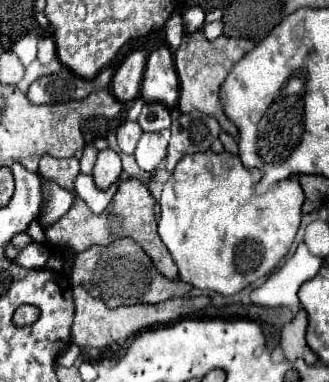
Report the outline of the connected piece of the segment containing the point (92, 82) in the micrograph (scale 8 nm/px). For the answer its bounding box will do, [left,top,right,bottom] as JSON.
[27,67,115,105]

